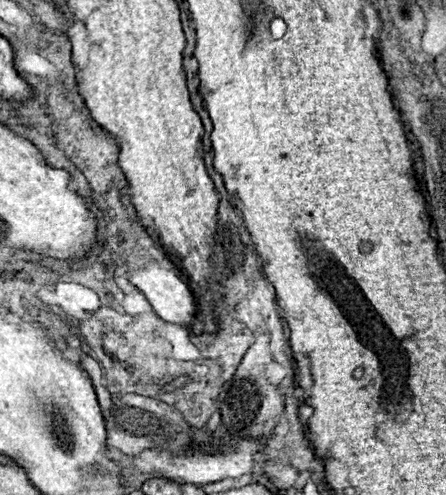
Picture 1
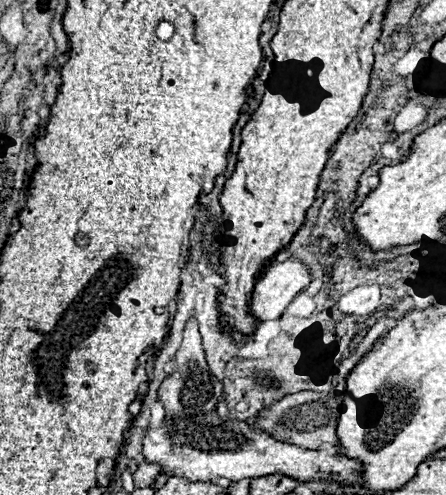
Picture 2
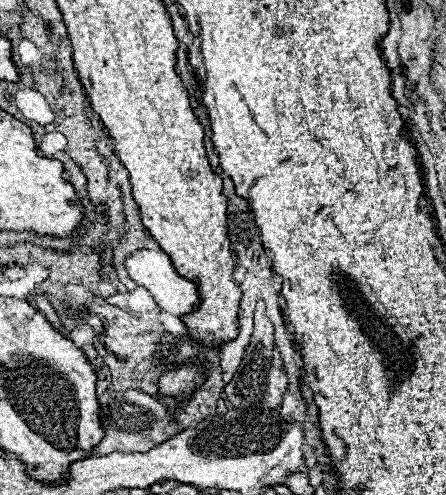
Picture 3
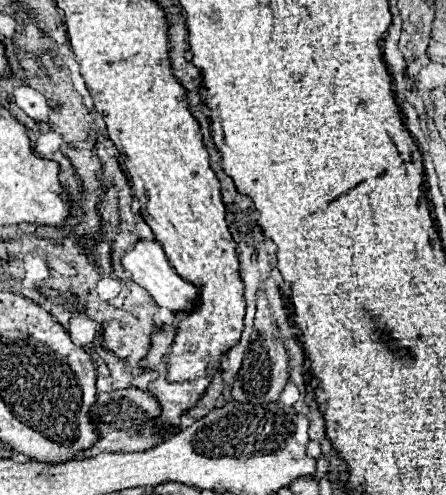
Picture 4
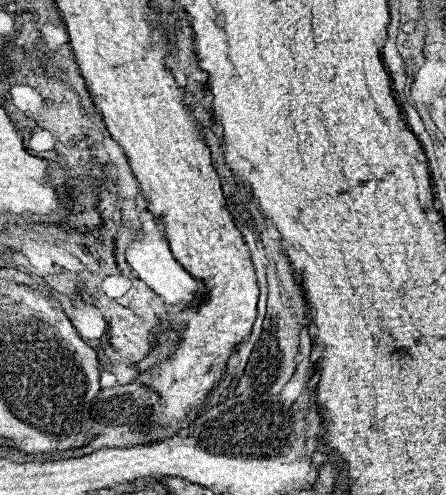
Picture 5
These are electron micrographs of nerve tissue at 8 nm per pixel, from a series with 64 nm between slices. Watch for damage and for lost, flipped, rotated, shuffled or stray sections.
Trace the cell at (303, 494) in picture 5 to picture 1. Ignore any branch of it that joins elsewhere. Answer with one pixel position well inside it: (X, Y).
(283, 476)

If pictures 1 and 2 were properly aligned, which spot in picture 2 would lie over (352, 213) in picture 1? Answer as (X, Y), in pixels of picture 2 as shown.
(94, 208)

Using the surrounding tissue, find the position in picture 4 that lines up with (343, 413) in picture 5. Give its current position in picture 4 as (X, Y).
(346, 412)

